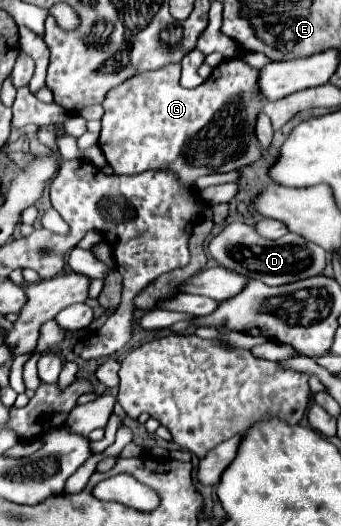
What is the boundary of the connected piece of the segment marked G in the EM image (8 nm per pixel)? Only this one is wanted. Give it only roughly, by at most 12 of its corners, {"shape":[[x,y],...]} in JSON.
{"shape":[[261,53],[195,89],[181,65],[109,91],[99,145],[119,175],[185,185],[259,161]]}

